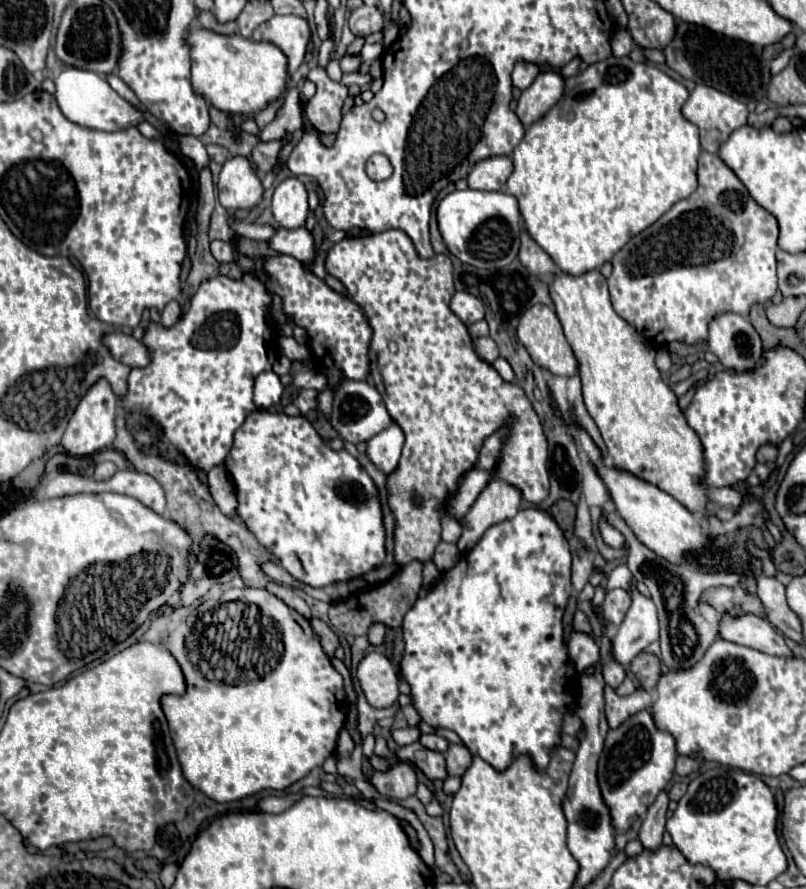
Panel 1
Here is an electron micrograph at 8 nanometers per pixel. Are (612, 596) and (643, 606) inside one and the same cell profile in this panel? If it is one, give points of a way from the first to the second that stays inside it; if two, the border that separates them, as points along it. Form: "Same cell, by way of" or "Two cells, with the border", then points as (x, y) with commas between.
Two cells, with the border (614, 628), (620, 626), (620, 623), (624, 620), (624, 617), (628, 612), (628, 609), (631, 607), (632, 600), (631, 595), (629, 594), (629, 590)

